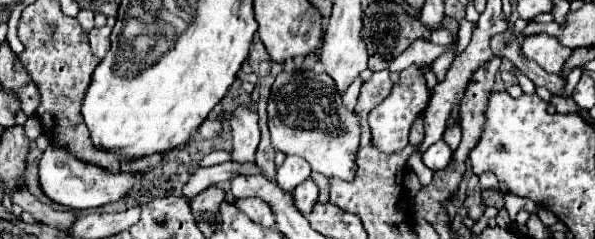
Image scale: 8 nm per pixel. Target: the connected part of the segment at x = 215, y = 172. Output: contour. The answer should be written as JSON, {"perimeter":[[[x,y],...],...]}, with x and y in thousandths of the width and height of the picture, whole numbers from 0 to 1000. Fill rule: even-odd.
{"perimeter":[[[365,682],[358,699],[338,699],[318,766],[308,782],[308,816],[321,824],[355,774],[371,774],[378,757],[388,757],[398,732],[439,732],[439,699],[432,682]]]}

